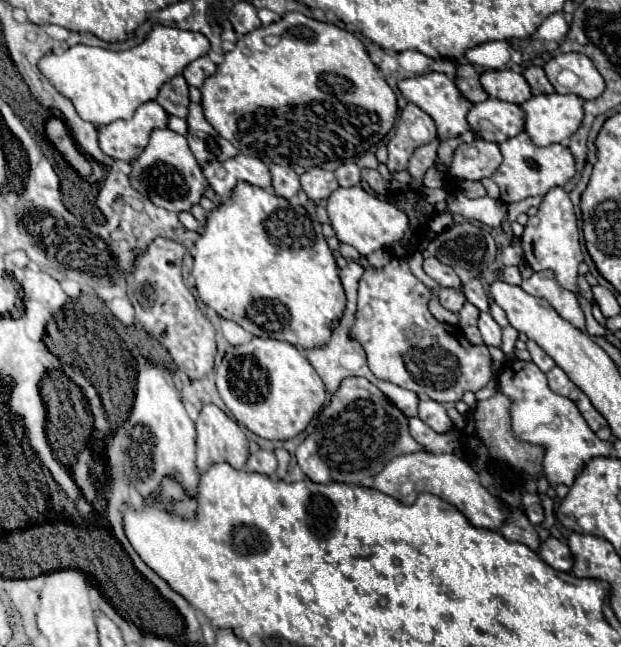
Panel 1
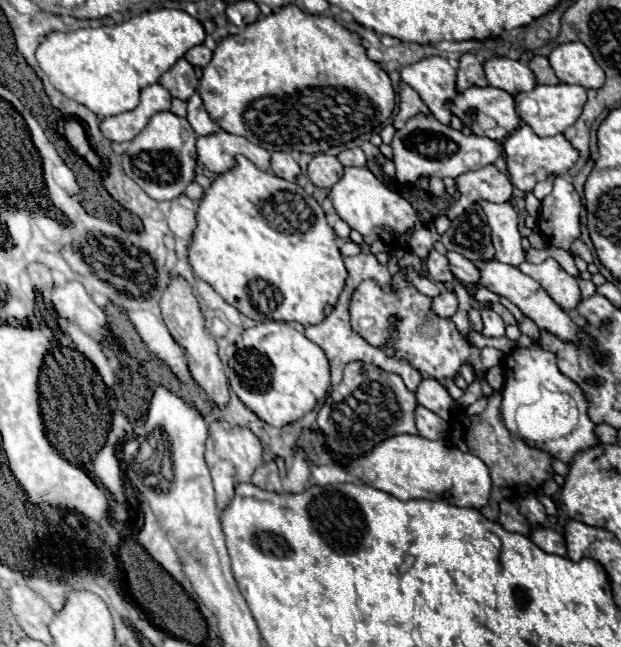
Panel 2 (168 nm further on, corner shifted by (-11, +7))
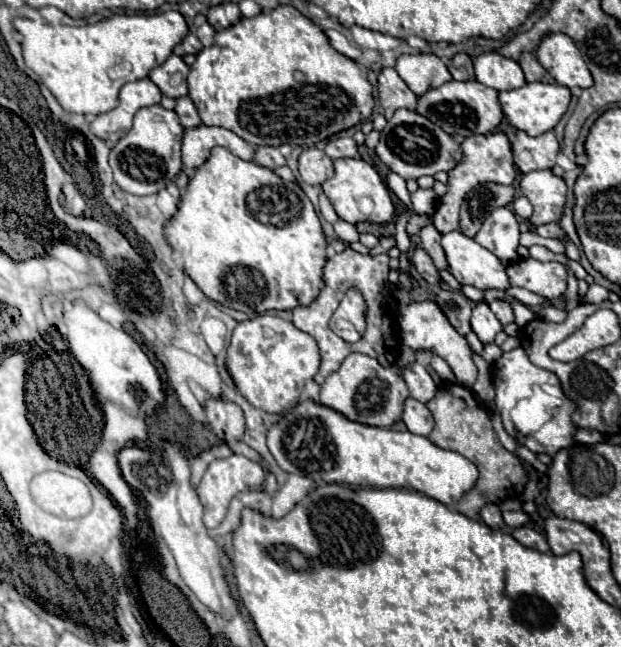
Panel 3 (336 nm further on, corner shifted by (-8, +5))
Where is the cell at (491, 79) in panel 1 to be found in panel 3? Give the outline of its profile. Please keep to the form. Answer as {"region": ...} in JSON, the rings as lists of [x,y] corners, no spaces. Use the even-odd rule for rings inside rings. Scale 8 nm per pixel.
{"region":[[[495,51],[487,55],[477,55],[473,65],[475,65],[477,81],[495,91],[509,91],[509,89],[519,89],[525,85],[525,75],[519,63]]]}

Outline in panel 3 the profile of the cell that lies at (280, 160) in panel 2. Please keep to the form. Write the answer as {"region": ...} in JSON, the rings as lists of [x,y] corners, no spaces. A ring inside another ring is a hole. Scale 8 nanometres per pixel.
{"region":[[[267,145],[255,147],[253,159],[255,159],[259,165],[269,167],[269,169],[275,169],[275,167],[279,167],[279,165],[285,165],[285,157],[279,153],[279,149],[277,149],[277,147],[267,147]]]}

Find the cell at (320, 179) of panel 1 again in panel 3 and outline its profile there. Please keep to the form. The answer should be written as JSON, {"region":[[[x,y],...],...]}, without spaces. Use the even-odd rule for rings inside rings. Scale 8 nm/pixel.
{"region":[[[317,147],[305,149],[299,155],[299,175],[309,185],[321,185],[333,177],[333,161]]]}

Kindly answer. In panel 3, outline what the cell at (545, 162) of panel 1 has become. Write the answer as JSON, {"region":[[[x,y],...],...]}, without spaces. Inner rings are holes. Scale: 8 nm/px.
{"region":[[[515,131],[511,137],[515,165],[521,173],[537,171],[537,169],[551,169],[555,165],[559,143],[553,131],[545,131],[537,137],[527,135],[525,131]]]}

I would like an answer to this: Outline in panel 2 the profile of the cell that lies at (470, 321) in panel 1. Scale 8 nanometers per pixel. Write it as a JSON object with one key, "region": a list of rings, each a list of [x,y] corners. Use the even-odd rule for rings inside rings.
{"region":[[[432,249],[428,259],[426,259],[426,271],[434,281],[442,281],[442,283],[452,283],[454,281],[454,273],[450,271],[448,259],[440,249]]]}

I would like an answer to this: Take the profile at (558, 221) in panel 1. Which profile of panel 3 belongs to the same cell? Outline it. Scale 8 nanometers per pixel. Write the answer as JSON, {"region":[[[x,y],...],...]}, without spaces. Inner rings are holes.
{"region":[[[551,169],[531,171],[521,177],[521,193],[531,201],[533,215],[531,223],[543,225],[549,221],[559,221],[563,215],[567,185]]]}

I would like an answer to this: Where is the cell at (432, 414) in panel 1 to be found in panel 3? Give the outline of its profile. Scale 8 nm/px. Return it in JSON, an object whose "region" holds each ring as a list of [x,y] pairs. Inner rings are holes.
{"region":[[[411,363],[407,367],[397,369],[397,373],[403,377],[403,381],[409,387],[409,395],[421,403],[427,403],[429,399],[433,399],[433,395],[437,393],[437,383],[431,379],[429,371],[421,365],[421,363]]]}

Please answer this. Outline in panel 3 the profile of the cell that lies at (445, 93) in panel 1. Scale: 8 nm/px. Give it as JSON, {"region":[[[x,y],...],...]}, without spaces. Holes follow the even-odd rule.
{"region":[[[433,53],[401,55],[395,63],[395,71],[415,95],[423,95],[429,87],[439,87],[453,79],[445,63]]]}

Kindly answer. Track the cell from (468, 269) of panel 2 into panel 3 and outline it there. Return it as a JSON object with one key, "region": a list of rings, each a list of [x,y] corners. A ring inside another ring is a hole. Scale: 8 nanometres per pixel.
{"region":[[[427,223],[425,227],[421,227],[419,237],[421,237],[423,249],[431,255],[435,267],[447,269],[447,267],[445,267],[445,253],[441,251],[441,233],[435,229],[435,225],[433,225],[433,223]]]}

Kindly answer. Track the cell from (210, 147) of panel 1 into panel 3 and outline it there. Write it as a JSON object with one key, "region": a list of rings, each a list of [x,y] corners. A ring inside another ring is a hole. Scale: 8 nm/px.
{"region":[[[177,97],[175,103],[177,103],[175,113],[177,113],[183,127],[189,129],[189,127],[199,127],[201,125],[197,109],[195,109],[195,105],[193,105],[193,101],[189,97]]]}

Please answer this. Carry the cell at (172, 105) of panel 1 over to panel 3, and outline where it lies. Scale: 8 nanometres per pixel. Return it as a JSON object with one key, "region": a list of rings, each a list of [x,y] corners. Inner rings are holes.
{"region":[[[171,55],[165,63],[151,69],[147,77],[161,89],[163,95],[177,99],[181,95],[187,95],[187,73],[189,67],[183,63],[183,59]]]}

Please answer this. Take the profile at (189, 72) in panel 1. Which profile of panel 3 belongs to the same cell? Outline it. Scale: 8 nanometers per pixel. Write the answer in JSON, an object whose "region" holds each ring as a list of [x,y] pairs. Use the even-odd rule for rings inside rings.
{"region":[[[189,31],[189,33],[183,37],[183,41],[173,49],[173,53],[175,53],[175,55],[187,55],[187,53],[197,55],[201,49],[203,49],[203,45],[201,45],[197,33],[195,33],[195,31]]]}

